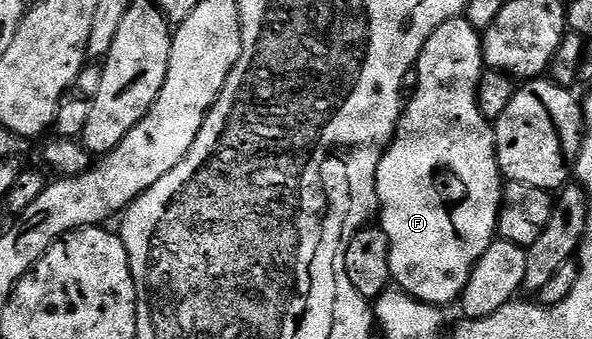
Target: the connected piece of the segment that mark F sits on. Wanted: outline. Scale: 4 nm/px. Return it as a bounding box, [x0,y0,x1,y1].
[376,17,527,320]

